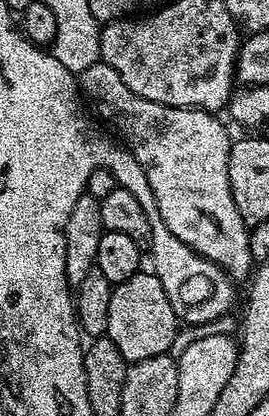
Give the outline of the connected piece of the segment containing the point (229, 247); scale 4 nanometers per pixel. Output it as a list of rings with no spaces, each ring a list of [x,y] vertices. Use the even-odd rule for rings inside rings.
[[[102,59],[85,67],[85,71],[78,74],[77,85],[82,96],[99,105],[100,111],[123,132],[124,139],[128,141],[124,142],[129,146],[131,154],[147,172],[149,187],[153,187],[153,195],[157,199],[159,218],[164,221],[168,230],[195,253],[219,265],[232,279],[243,276],[246,278],[253,269],[247,238],[249,226],[241,219],[237,203],[233,203],[227,170],[233,137],[227,134],[226,127],[215,118],[218,116],[198,107],[162,105],[144,97],[137,97],[123,82],[121,75],[117,75],[117,71],[113,71],[113,67],[109,67]]]

